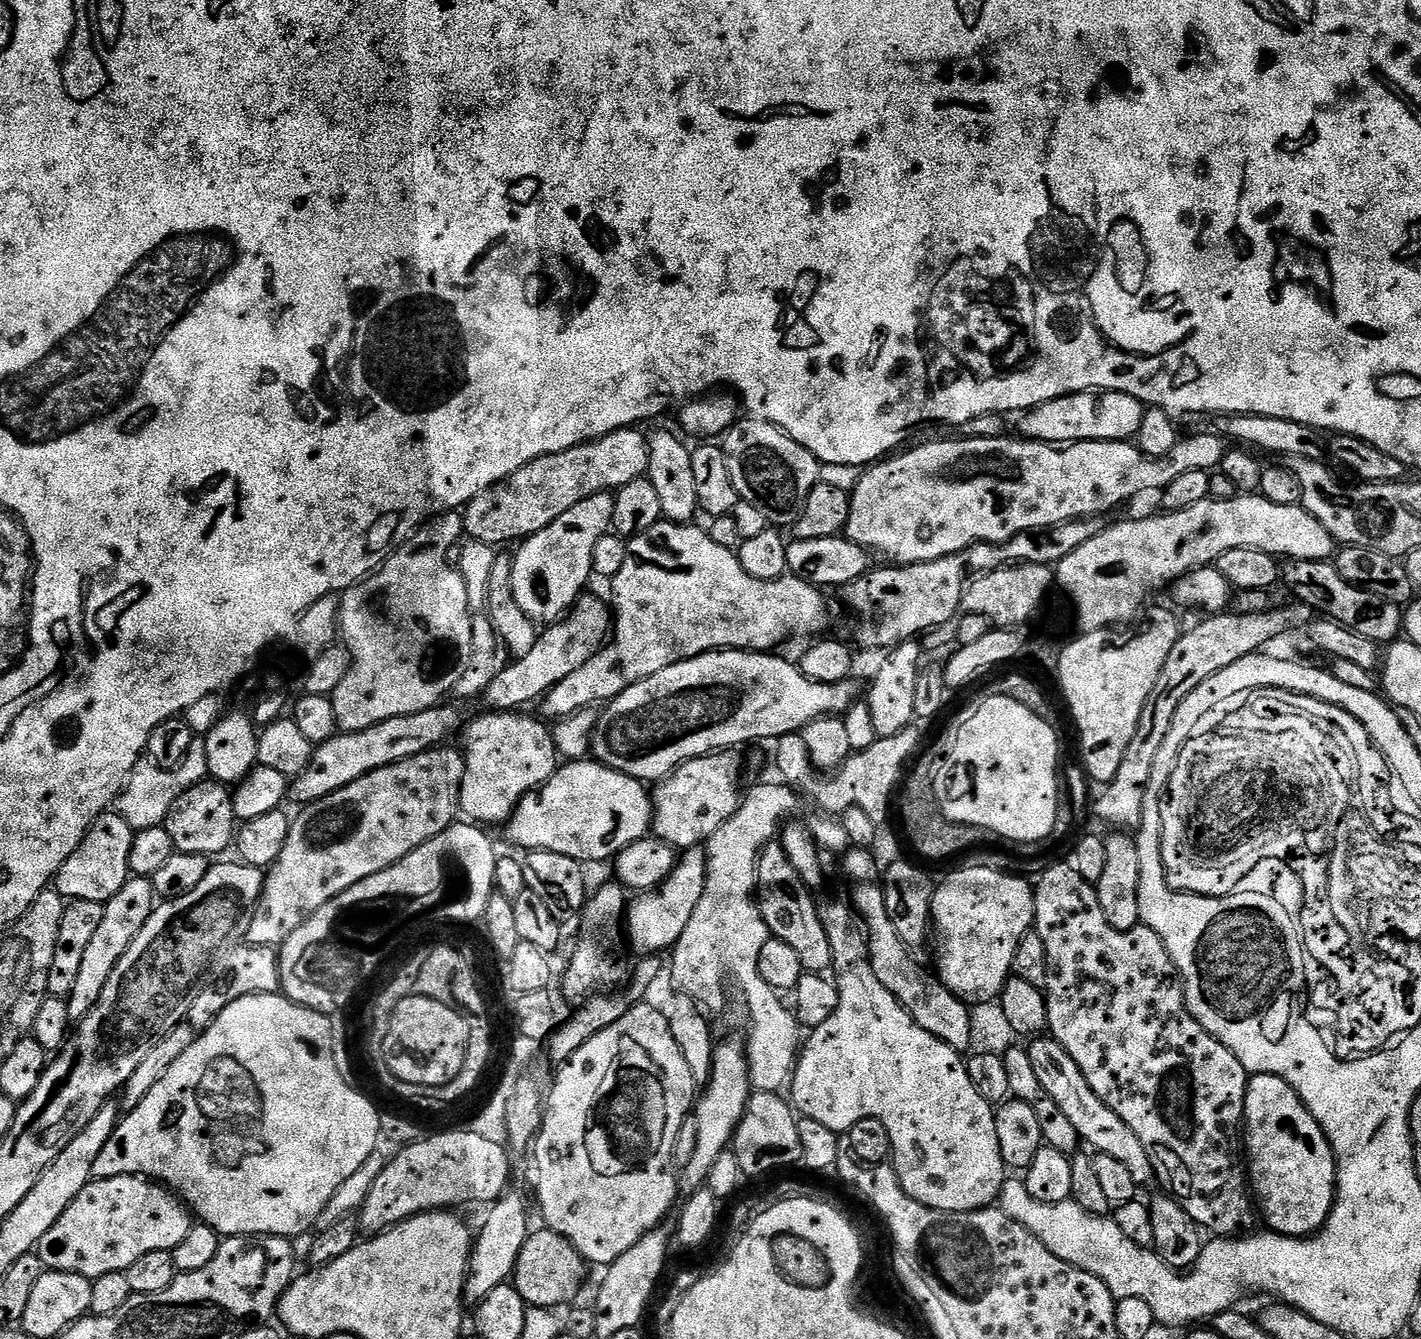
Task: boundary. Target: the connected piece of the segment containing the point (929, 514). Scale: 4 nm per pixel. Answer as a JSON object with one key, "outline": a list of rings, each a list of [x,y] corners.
{"outline":[[[1212,430],[1196,432],[1193,436],[1185,435],[1174,446],[1174,450],[1170,450],[1168,454],[1157,460],[1145,456],[1136,447],[1135,443],[1122,440],[1083,440],[1077,444],[1061,446],[1059,444],[1047,444],[1045,440],[1029,440],[1013,436],[968,436],[965,440],[932,440],[929,444],[920,444],[917,448],[910,449],[909,452],[901,451],[899,454],[889,455],[887,458],[871,465],[862,472],[860,481],[850,493],[852,497],[850,518],[846,522],[843,535],[847,536],[850,542],[868,549],[869,553],[877,554],[876,552],[881,552],[888,559],[885,561],[896,566],[918,564],[922,560],[937,560],[943,556],[958,554],[975,544],[1004,544],[1010,538],[1014,538],[1023,532],[1039,532],[1046,528],[1053,528],[1055,524],[1061,524],[1067,520],[1086,520],[1101,517],[1102,512],[1110,512],[1119,504],[1124,504],[1127,500],[1142,495],[1143,492],[1159,493],[1166,486],[1170,486],[1170,482],[1174,482],[1174,478],[1186,474],[1186,470],[1202,470],[1211,473],[1213,470],[1219,469],[1226,451],[1225,437]]]}

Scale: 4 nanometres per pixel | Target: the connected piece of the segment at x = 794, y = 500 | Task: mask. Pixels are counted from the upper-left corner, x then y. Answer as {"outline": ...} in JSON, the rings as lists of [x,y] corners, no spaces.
{"outline":[[[755,418],[737,419],[736,423],[724,433],[722,447],[726,454],[726,466],[730,466],[730,482],[734,482],[734,490],[738,490],[740,499],[754,502],[760,513],[766,514],[769,525],[795,525],[810,490],[814,490],[814,486],[821,483],[821,463],[816,459],[815,454],[806,450],[806,446],[802,446],[794,438],[790,438],[778,426]]]}

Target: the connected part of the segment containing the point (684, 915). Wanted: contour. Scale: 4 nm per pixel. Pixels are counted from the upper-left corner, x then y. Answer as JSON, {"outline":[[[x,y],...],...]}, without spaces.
{"outline":[[[703,847],[686,848],[679,853],[674,870],[662,881],[657,888],[641,891],[636,901],[629,903],[626,908],[626,936],[632,939],[634,947],[640,954],[664,954],[676,947],[678,938],[682,938],[682,930],[690,923],[690,917],[702,898],[702,890],[706,890],[706,862],[708,853]]]}

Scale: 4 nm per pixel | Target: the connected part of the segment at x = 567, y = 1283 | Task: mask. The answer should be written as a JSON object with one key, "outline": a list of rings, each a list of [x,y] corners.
{"outline":[[[545,1226],[539,1229],[529,1233],[522,1250],[519,1251],[512,1285],[529,1307],[556,1310],[559,1309],[559,1304],[568,1306],[575,1301],[572,1299],[579,1294],[590,1268],[578,1250],[562,1234],[552,1232]]]}

